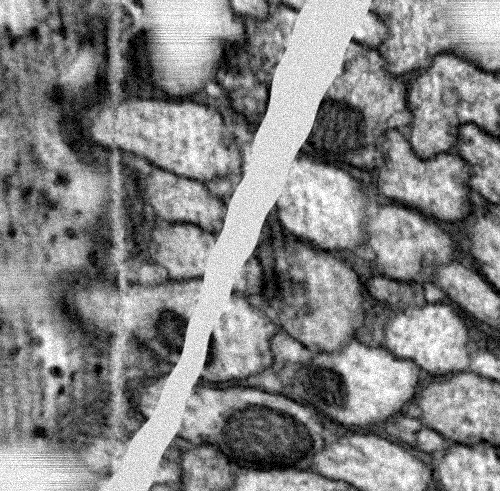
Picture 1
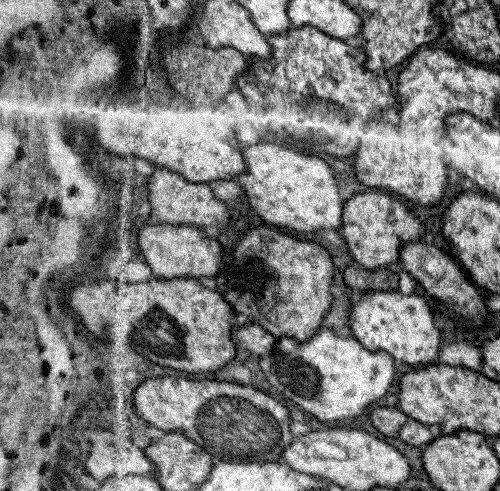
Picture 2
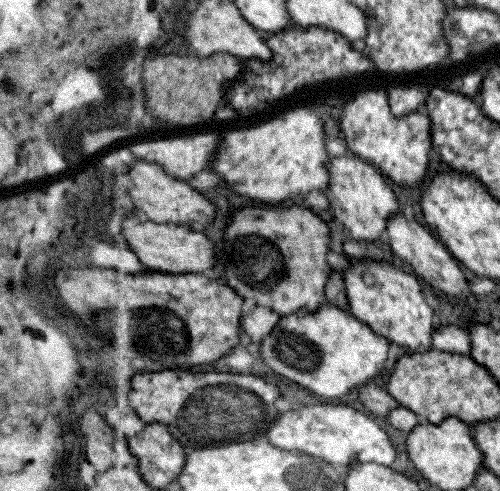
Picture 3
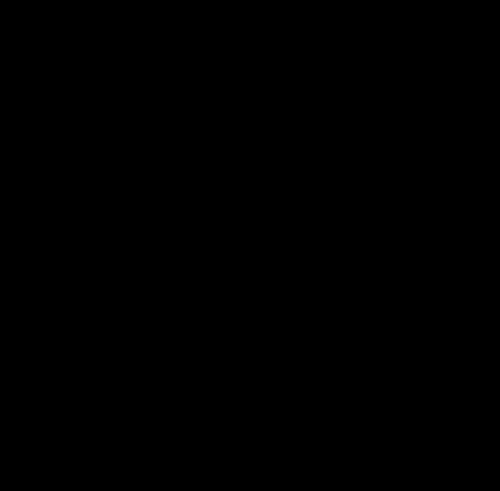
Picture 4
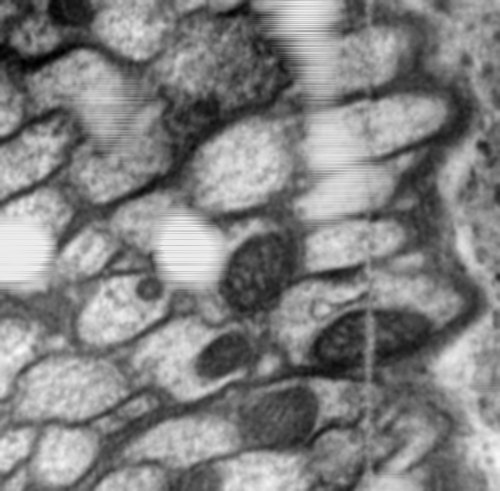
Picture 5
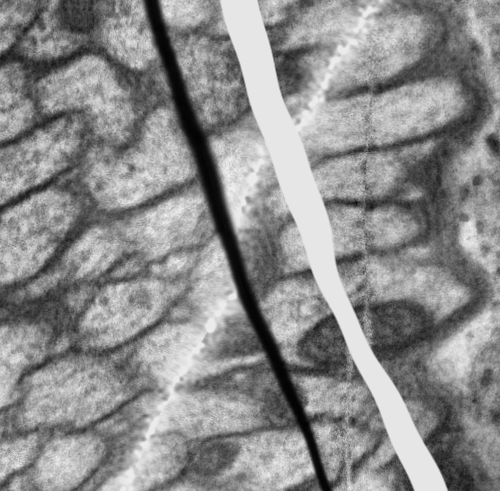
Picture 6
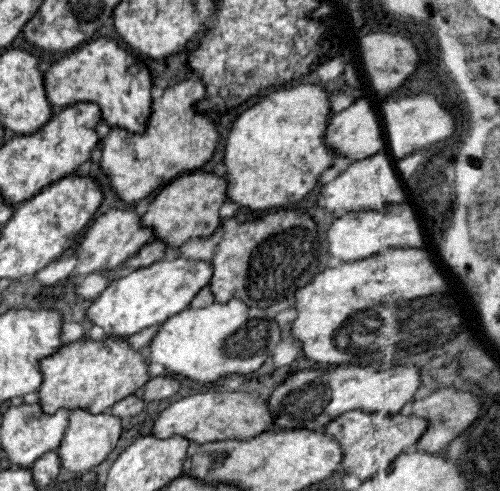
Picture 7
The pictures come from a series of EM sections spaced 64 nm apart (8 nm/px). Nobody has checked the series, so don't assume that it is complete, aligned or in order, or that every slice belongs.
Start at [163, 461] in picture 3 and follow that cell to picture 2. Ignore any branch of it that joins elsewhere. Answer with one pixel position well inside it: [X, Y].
[181, 464]

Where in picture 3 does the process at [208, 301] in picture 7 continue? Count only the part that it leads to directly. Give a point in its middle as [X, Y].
[335, 293]

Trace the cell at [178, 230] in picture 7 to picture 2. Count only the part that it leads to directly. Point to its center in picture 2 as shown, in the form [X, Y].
[374, 227]

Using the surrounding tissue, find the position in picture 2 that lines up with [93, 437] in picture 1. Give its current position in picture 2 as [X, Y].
[98, 446]

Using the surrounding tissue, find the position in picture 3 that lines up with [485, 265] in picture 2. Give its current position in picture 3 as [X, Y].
[479, 254]

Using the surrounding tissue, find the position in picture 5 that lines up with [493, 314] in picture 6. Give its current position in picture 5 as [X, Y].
[495, 322]

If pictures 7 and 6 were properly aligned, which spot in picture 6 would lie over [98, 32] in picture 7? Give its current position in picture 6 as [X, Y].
[92, 44]

